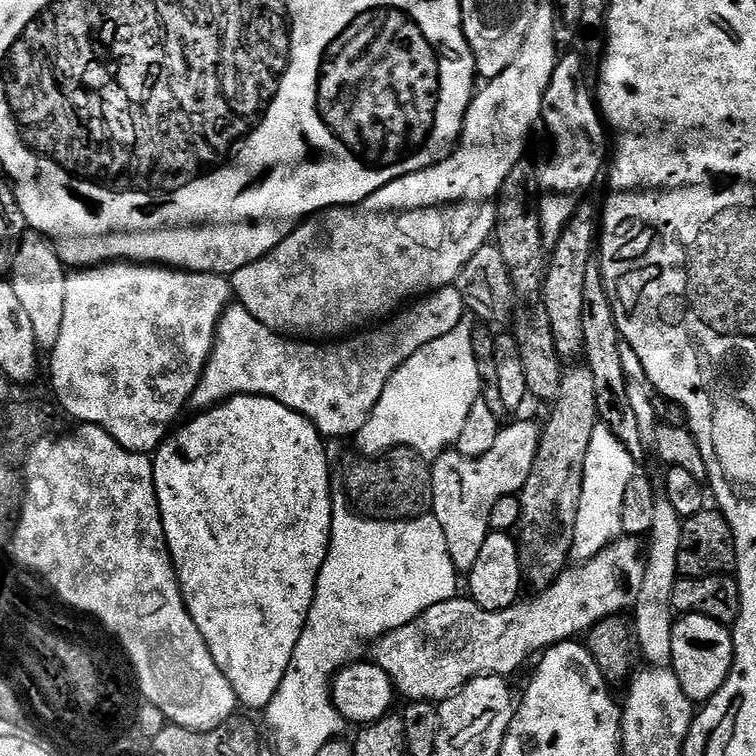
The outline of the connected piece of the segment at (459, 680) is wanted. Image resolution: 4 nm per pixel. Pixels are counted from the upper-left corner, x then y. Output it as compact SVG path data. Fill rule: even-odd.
M632 538L616 539L596 556L577 563L574 566L577 568L569 567L561 572L553 584L536 594L533 600L517 601L504 611L488 611L470 598L460 596L444 603L436 603L406 626L390 631L375 641L374 662L386 670L397 691L406 696L405 699L431 702L448 699L476 676L500 674L505 671L503 668L518 668L536 648L547 650L553 644L579 637L579 632L587 633L601 620L615 617L623 608L628 610L633 607L636 592L641 589L645 565L642 548L640 552L635 543L639 544Z

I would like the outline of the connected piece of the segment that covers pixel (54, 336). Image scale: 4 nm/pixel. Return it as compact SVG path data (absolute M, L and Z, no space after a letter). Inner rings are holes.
M39 234L24 237L18 250L18 262L14 262L10 283L14 294L18 294L18 302L22 302L26 315L30 317L37 349L51 350L58 342L58 334L62 331L68 278L64 261L45 237Z

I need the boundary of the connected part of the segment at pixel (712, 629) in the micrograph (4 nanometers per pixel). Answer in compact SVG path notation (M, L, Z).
M680 616L673 626L673 656L670 665L675 672L678 682L682 682L682 690L686 698L694 702L706 702L726 682L734 662L734 642L731 631L725 625L714 622L705 616Z

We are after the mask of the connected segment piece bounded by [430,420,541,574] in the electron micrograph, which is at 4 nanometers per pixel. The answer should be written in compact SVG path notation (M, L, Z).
M532 420L505 423L486 455L470 457L455 450L445 450L431 463L432 502L434 519L446 535L447 550L457 573L471 572L478 560L482 542L490 531L490 511L498 498L517 495L524 488L533 470L540 445L541 425Z

